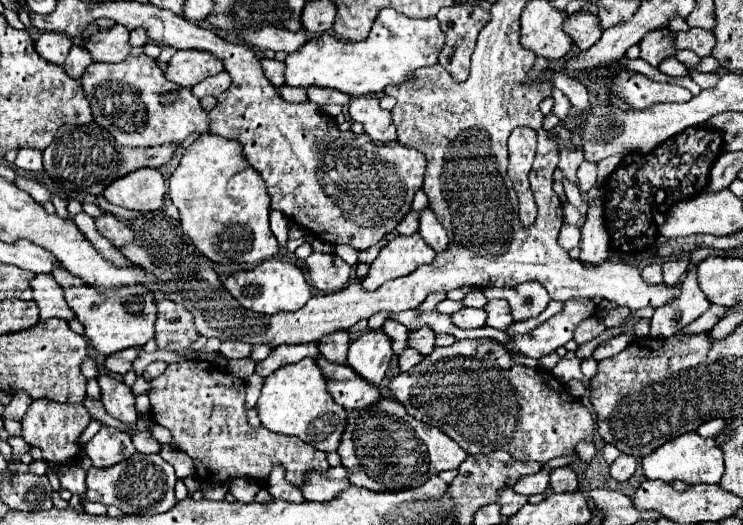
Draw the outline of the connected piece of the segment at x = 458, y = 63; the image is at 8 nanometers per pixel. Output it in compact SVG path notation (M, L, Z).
M455 4L453 8L441 8L437 20L445 32L445 46L439 52L439 64L457 80L463 82L469 76L471 54L475 50L481 28L489 22L489 12L479 6Z

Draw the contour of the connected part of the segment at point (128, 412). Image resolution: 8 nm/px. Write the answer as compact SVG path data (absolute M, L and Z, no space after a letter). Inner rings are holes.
M103 374L97 378L99 388L101 388L101 402L105 410L121 420L127 428L133 428L137 424L137 410L135 410L135 396L131 394L131 388L109 374Z

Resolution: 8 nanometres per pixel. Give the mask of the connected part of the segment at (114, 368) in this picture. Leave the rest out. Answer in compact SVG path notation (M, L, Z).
M131 348L131 350L125 350L125 352L117 352L113 356L107 356L105 362L103 362L103 366L109 372L113 372L113 374L125 374L125 372L131 370L131 364L137 358L137 354L139 354L139 348Z

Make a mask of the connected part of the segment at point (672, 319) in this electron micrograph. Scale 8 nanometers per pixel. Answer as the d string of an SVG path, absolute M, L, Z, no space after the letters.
M693 268L681 284L681 294L669 304L657 308L657 312L653 314L651 336L661 340L675 336L679 330L683 330L687 324L699 318L709 306L711 302L697 284L697 268Z

